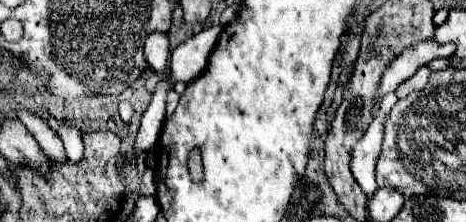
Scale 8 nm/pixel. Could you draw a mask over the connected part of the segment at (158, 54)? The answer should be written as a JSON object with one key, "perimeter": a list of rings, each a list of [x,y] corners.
{"perimeter":[[[152,32],[146,38],[146,44],[144,44],[144,58],[148,60],[150,68],[156,70],[156,72],[160,72],[160,74],[166,74],[168,56],[170,56],[168,36],[162,34],[162,32]]]}

